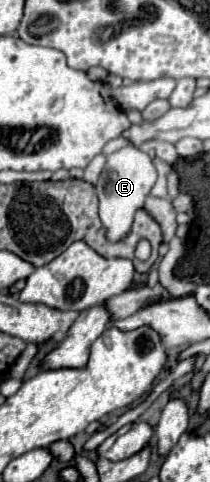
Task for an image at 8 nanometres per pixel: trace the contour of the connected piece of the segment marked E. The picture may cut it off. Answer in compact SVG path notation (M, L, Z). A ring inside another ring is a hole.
M129 144L107 156L105 168L97 182L97 194L99 194L99 216L101 216L103 226L107 228L109 240L119 240L129 232L135 210L143 208L143 202L145 202L151 186L155 184L155 180L157 180L155 166L153 166L149 154L141 152L139 148Z

